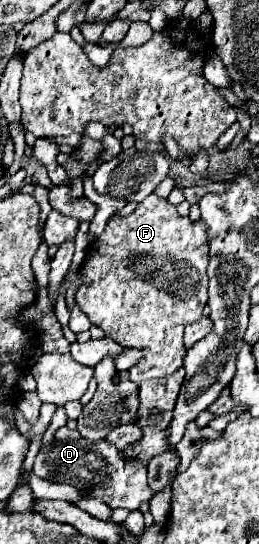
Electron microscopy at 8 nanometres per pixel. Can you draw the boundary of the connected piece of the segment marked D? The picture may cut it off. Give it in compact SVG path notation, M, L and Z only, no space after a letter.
M67 426L59 428L53 440L41 446L33 464L33 474L43 480L71 484L77 490L105 500L111 508L137 510L141 502L151 500L153 496L153 490L147 484L147 464L125 464L117 448L113 448L113 444L109 444L105 438L87 440L77 430L69 430Z

